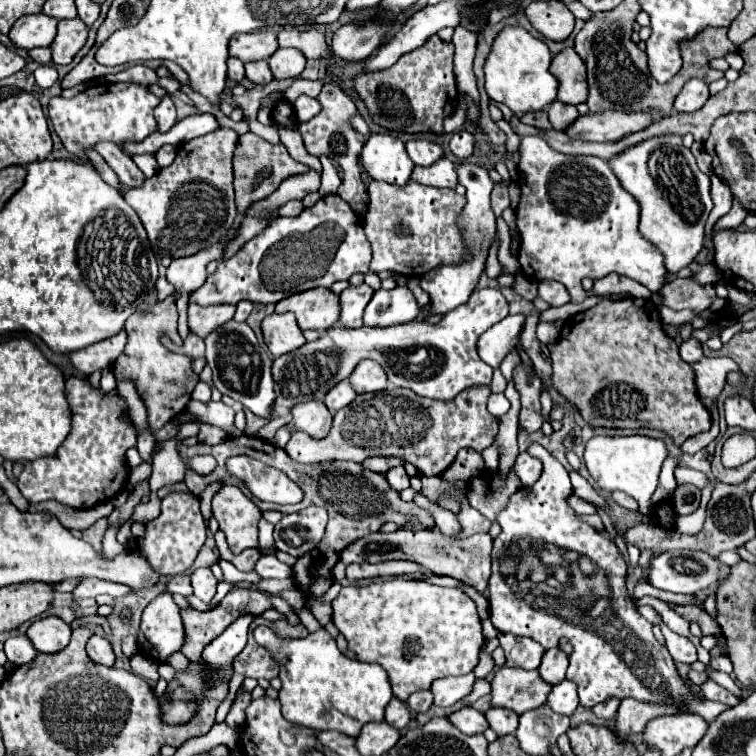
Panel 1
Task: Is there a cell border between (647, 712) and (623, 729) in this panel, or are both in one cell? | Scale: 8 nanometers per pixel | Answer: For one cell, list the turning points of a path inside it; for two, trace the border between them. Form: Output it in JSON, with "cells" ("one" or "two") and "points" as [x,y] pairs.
{"cells":"one","points":[[624,726]]}

